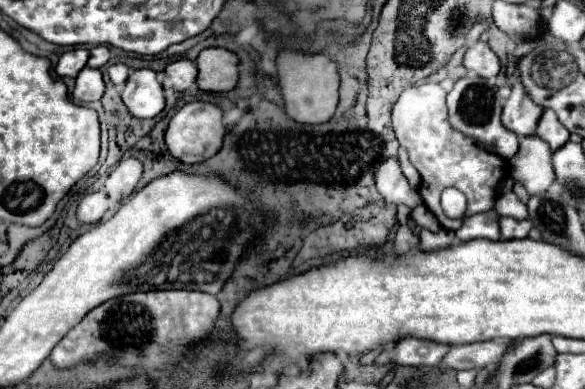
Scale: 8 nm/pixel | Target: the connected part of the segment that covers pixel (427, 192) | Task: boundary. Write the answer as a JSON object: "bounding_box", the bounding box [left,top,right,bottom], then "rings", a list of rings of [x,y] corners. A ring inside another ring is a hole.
{"bounding_box":[392,84,506,230],"rings":[[[420,84],[406,88],[392,110],[392,128],[400,142],[400,146],[408,152],[412,166],[420,172],[422,184],[420,184],[420,196],[424,204],[434,212],[440,226],[446,230],[458,230],[462,226],[462,220],[466,216],[488,212],[494,208],[496,194],[500,188],[500,182],[504,180],[506,162],[498,154],[488,154],[480,142],[474,138],[468,138],[466,134],[460,134],[458,130],[452,130],[448,122],[448,108],[446,108],[446,92],[440,84]],[[448,186],[458,188],[468,198],[468,208],[464,212],[464,218],[448,218],[440,208],[440,192]]]}

